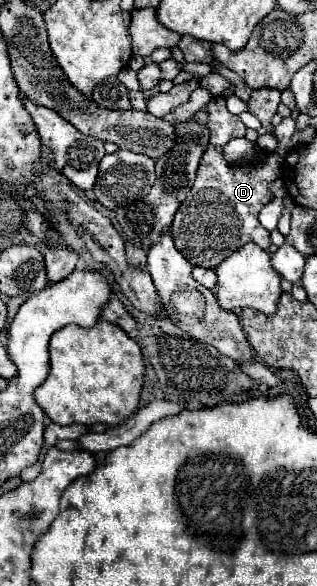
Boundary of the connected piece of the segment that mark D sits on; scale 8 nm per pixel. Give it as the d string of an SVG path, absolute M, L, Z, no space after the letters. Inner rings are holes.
M208 146L198 166L192 192L180 204L170 228L176 248L192 266L216 268L222 260L248 242L254 242L264 250L272 244L270 232L258 222L258 212L272 200L268 186L278 178L282 166L284 158L280 158L276 152L270 152L262 156L258 164L244 164L244 168L240 168L226 162L222 148Z

